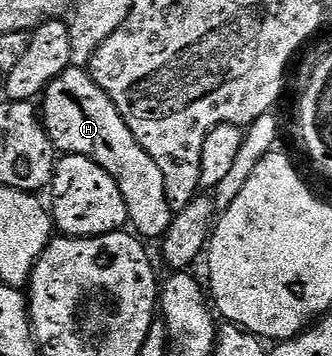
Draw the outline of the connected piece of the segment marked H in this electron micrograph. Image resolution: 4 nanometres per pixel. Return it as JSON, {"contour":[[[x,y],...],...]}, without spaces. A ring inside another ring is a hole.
{"contour":[[[70,66],[58,79],[51,81],[40,100],[39,114],[41,122],[45,124],[45,131],[58,152],[87,157],[107,169],[111,177],[115,177],[119,193],[123,193],[123,201],[127,201],[128,226],[142,240],[161,240],[175,214],[167,201],[167,185],[163,185],[163,173],[159,173],[159,165],[151,161],[147,149],[135,141],[135,133],[127,129],[127,121],[123,121],[111,97],[99,89],[88,70]]]}

